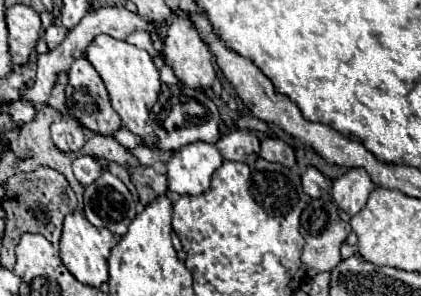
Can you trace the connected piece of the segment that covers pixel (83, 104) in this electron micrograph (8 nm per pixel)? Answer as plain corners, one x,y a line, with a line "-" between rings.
77,59
69,69
69,83
65,95
67,95
67,107
71,115
75,115
85,129
105,137
113,137
113,133
123,127
121,117
113,111
109,103
109,95
105,91
105,85
101,83
101,77
97,75
97,71
93,71
93,67
89,67
89,63
85,63
85,59

